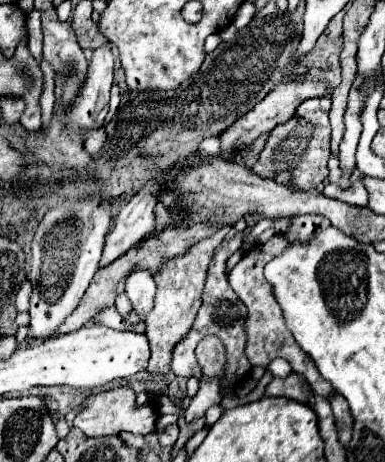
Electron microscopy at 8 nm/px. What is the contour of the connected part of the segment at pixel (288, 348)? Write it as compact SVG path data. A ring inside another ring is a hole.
M281 233L273 235L267 243L257 243L249 251L245 251L243 259L229 273L231 289L239 295L239 299L247 307L247 317L245 317L245 323L243 323L243 331L247 335L245 355L247 355L247 359L253 367L263 367L263 369L267 369L267 365L275 357L281 357L281 359L289 361L291 369L301 373L307 379L307 383L313 387L315 393L319 393L321 397L327 397L333 391L333 387L321 377L321 373L317 373L317 367L313 365L313 359L297 345L295 337L289 333L289 329L285 325L285 317L281 313L281 307L277 305L277 299L273 297L273 289L271 289L269 281L265 281L263 269L267 265L267 259L275 259L285 249L287 249L287 239Z

